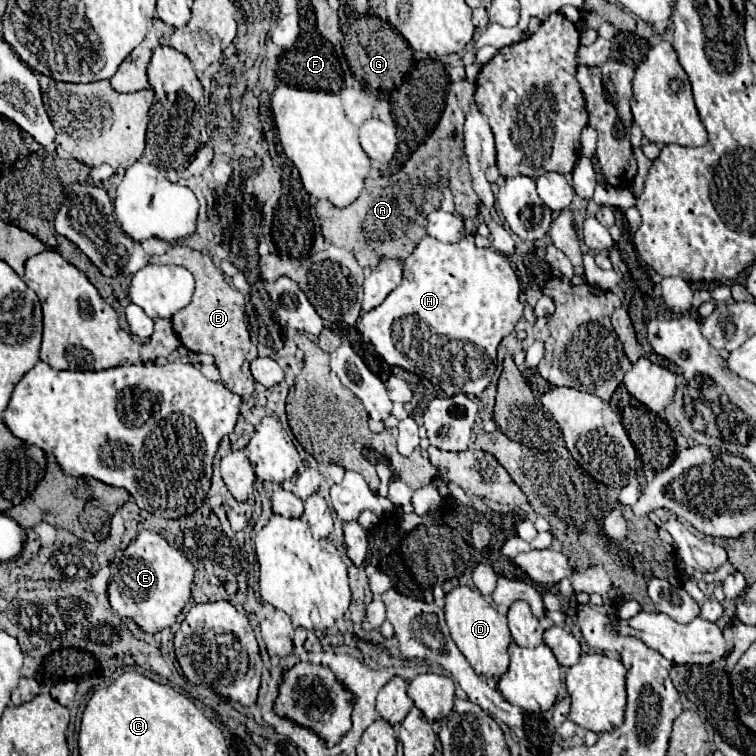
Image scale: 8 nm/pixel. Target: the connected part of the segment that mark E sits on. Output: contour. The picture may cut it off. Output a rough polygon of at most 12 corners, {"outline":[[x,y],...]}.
{"outline":[[156,532],[116,554],[108,600],[156,634],[190,600],[194,566]]}

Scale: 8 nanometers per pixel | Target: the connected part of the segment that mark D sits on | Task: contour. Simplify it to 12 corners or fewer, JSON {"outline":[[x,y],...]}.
{"outline":[[476,588],[446,594],[446,622],[474,672],[508,670],[510,630]]}

